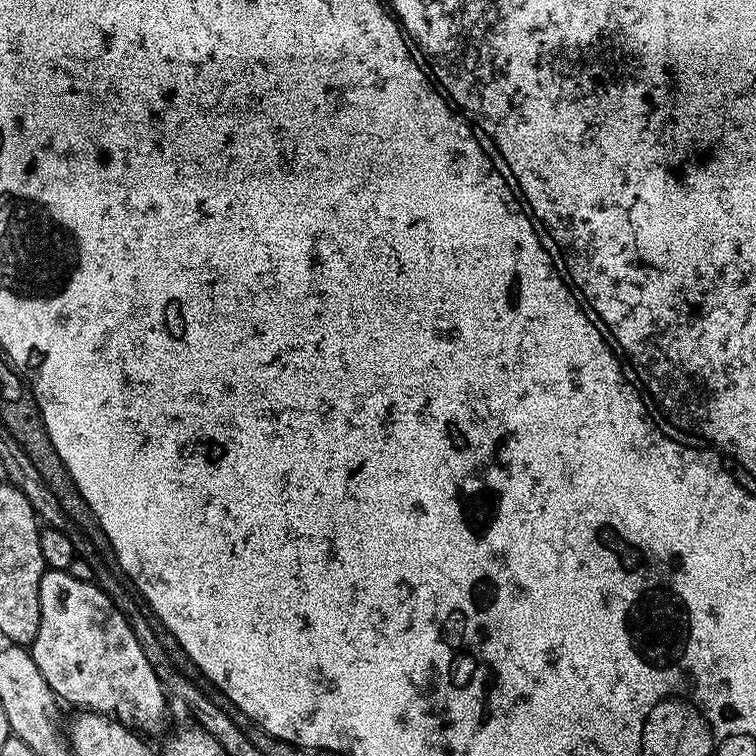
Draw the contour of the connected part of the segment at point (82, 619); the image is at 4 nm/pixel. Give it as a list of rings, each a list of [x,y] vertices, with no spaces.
[[[67,570],[45,571],[40,583],[40,609],[42,618],[30,651],[42,678],[46,678],[56,697],[63,703],[65,700],[73,704],[73,709],[103,713],[144,734],[163,730],[169,700],[166,689],[158,674],[154,674],[146,654],[142,654],[142,646],[138,638],[134,638],[134,630],[128,625],[127,618],[100,589],[99,583],[74,578]]]

